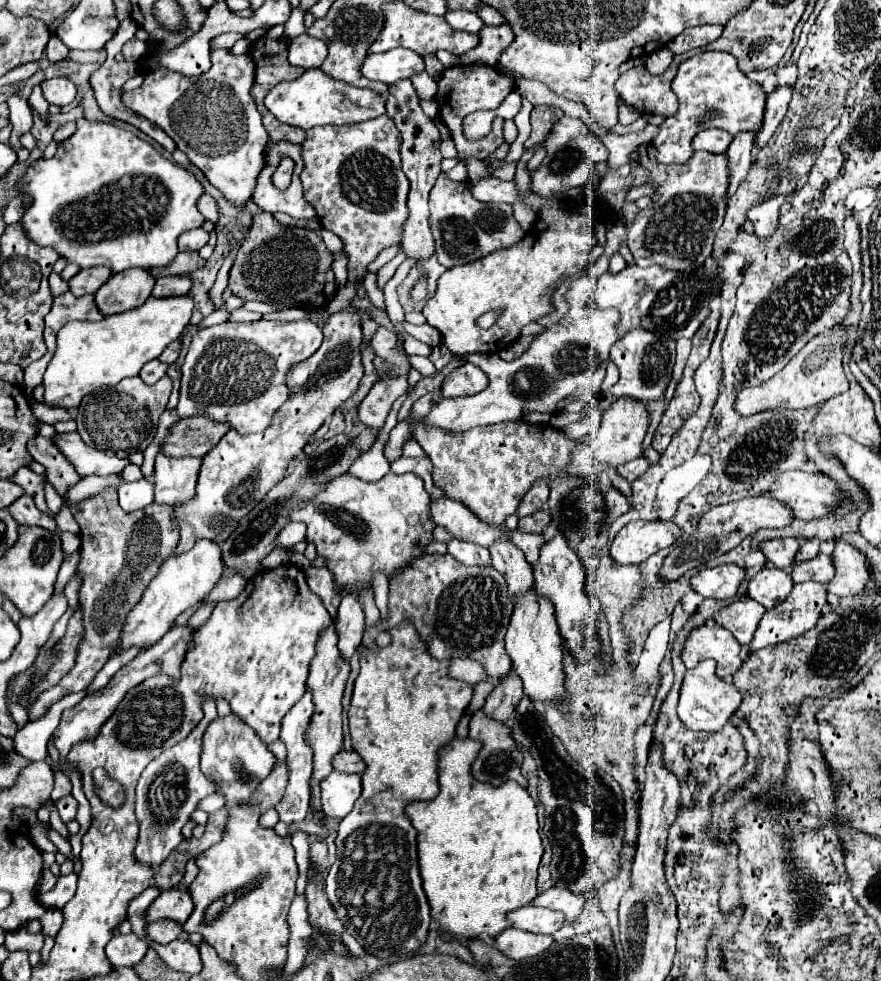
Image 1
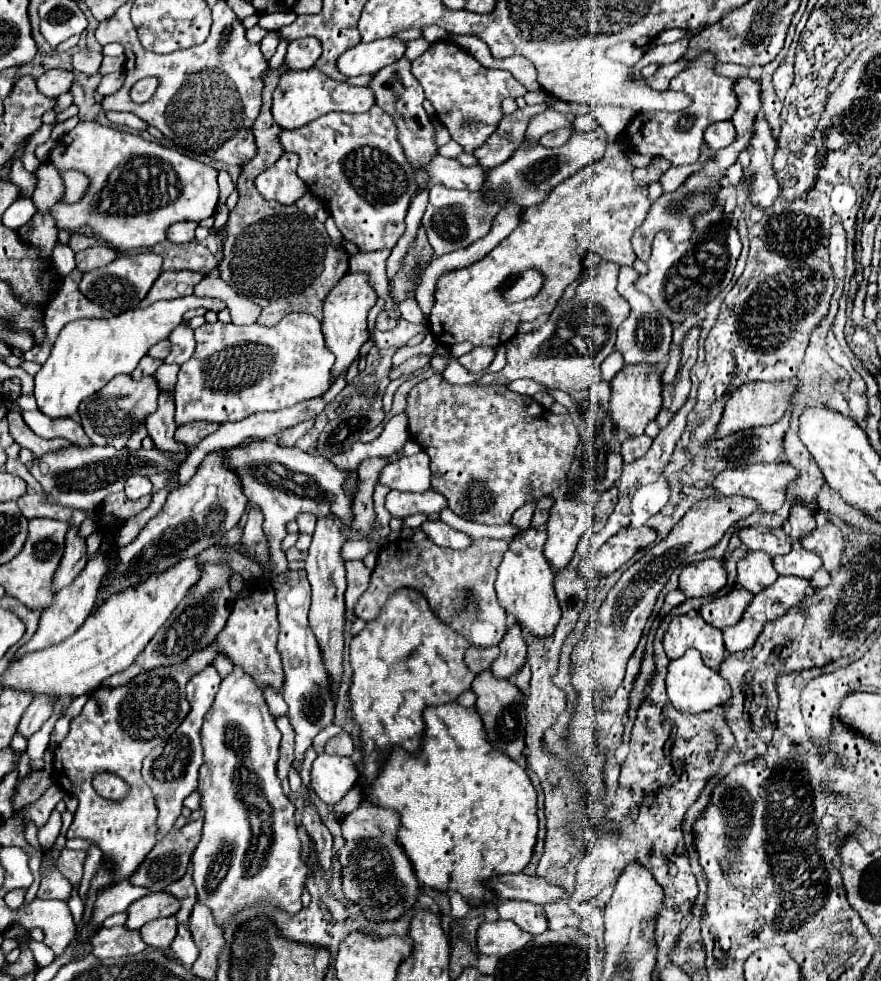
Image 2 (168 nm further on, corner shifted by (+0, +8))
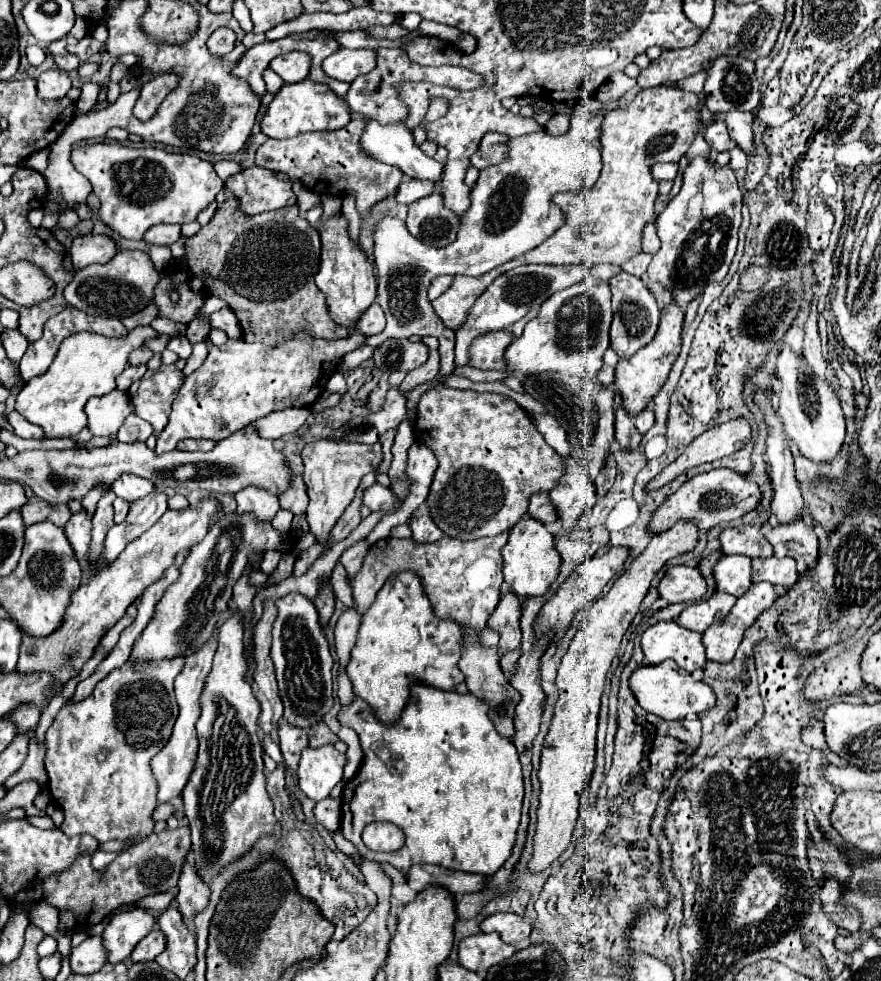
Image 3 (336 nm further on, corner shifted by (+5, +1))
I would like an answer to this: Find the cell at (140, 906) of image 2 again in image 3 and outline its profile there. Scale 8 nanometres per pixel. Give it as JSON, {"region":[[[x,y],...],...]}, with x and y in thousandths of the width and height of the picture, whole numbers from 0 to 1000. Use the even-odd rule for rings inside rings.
{"region":[[[159,924],[145,930],[129,932],[116,952],[118,964],[123,968],[123,981],[132,983],[145,977],[152,964],[173,948],[175,942],[177,934]]]}

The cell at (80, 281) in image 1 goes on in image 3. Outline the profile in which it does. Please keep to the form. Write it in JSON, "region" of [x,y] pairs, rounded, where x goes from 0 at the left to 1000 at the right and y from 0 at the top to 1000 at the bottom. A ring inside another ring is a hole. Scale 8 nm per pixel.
{"region":[[[102,239],[102,241],[91,241],[82,247],[79,253],[79,263],[86,275],[93,275],[102,269],[120,269],[125,263],[129,263],[132,251],[127,243],[118,239]]]}

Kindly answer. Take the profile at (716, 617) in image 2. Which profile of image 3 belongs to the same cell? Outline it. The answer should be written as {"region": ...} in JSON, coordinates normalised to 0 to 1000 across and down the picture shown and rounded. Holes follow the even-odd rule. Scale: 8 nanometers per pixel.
{"region":[[[813,601],[813,606],[808,610],[783,616],[770,628],[770,636],[779,638],[781,642],[788,642],[788,644],[801,644],[804,638],[822,632],[829,626],[833,616],[835,616],[835,608],[824,606],[820,601]]]}

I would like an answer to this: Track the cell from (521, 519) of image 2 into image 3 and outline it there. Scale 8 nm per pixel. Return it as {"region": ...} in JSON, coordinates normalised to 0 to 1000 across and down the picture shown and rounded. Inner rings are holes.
{"region":[[[579,540],[574,542],[568,542],[565,546],[552,546],[552,548],[538,548],[538,550],[520,550],[520,548],[502,548],[499,552],[495,555],[474,555],[470,550],[449,550],[449,548],[438,548],[438,550],[429,550],[415,565],[413,569],[413,575],[411,575],[411,581],[409,585],[400,591],[400,608],[402,608],[402,622],[406,626],[413,626],[427,606],[431,603],[431,599],[436,597],[436,593],[440,589],[447,587],[447,583],[470,583],[477,593],[479,593],[479,599],[481,599],[481,606],[488,610],[490,614],[490,620],[495,624],[497,630],[504,630],[504,632],[513,632],[522,638],[531,638],[533,642],[538,642],[540,646],[545,646],[552,636],[554,636],[554,630],[558,628],[558,624],[563,622],[565,614],[568,614],[568,599],[570,599],[570,585],[568,585],[568,561],[572,559],[572,555],[577,552],[577,544]]]}

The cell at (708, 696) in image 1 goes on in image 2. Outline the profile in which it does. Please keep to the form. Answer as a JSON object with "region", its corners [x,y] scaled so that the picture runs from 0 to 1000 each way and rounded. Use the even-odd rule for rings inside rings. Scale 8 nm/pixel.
{"region":[[[782,662],[782,664],[778,664],[775,670],[759,674],[755,698],[757,698],[759,715],[773,727],[798,727],[798,725],[805,725],[814,719],[821,719],[830,710],[827,696],[814,684],[798,678],[791,662]]]}

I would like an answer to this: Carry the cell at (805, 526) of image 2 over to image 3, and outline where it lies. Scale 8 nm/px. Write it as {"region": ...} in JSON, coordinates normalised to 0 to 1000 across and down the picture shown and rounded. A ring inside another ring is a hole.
{"region":[[[860,400],[858,402],[858,412],[865,416],[867,424],[869,424],[869,432],[872,432],[872,438],[874,438],[874,444],[869,449],[869,469],[872,469],[872,475],[874,475],[874,485],[876,485],[876,491],[879,491],[879,510],[876,510],[876,522],[881,524],[883,532],[885,534],[899,534],[904,530],[910,528],[910,520],[913,520],[913,510],[908,506],[908,497],[906,497],[906,491],[901,487],[901,469],[899,469],[899,461],[894,457],[894,453],[890,451],[890,444],[888,444],[888,432],[883,430],[881,426],[881,420],[876,416],[876,410],[874,410],[874,404],[872,402],[865,402]]]}

